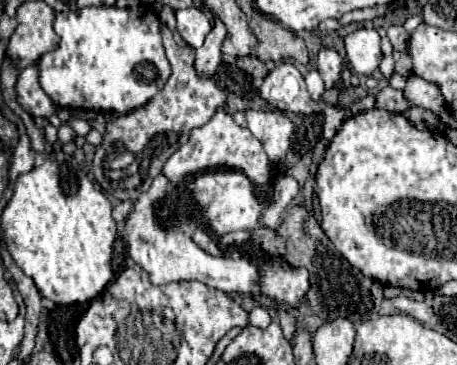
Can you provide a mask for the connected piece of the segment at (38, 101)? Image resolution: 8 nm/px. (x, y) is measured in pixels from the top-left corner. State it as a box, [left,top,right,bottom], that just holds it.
[17,64,57,116]

